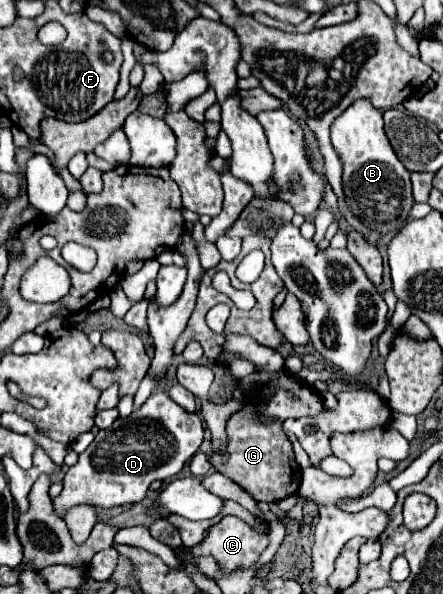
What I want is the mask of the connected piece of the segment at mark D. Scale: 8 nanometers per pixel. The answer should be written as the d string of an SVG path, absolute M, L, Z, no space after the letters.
M155 392L127 418L117 418L111 428L99 430L89 448L79 454L79 462L63 476L63 490L53 498L59 518L77 504L113 508L141 502L153 480L173 478L203 442L203 424L195 412L177 406L167 392Z

